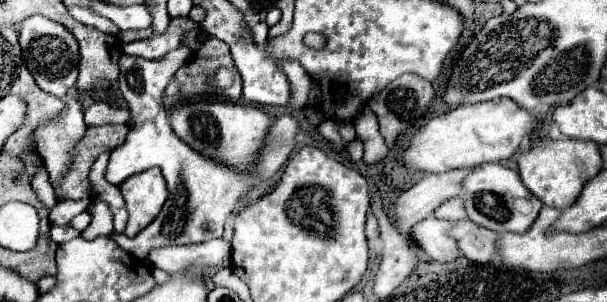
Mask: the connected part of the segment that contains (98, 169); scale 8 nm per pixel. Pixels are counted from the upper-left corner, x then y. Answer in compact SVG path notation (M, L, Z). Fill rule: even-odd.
M104 152L92 166L92 186L94 186L94 198L104 200L114 214L114 230L120 234L126 228L126 206L124 206L124 198L120 194L120 190L112 184L108 184L104 180L104 170L108 164L108 152Z

